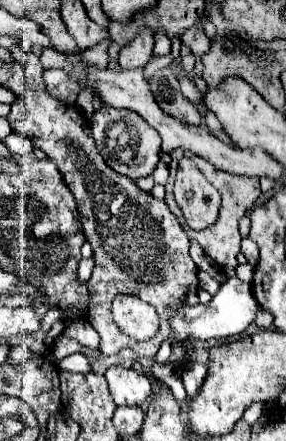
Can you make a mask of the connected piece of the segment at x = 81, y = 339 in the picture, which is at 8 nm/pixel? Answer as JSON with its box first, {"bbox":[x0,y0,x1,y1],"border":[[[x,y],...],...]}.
{"bbox":[64,321,99,349],"border":[[[70,321],[64,329],[64,335],[70,339],[76,339],[84,347],[90,347],[90,349],[99,347],[99,335],[94,331],[94,327],[86,321]]]}

